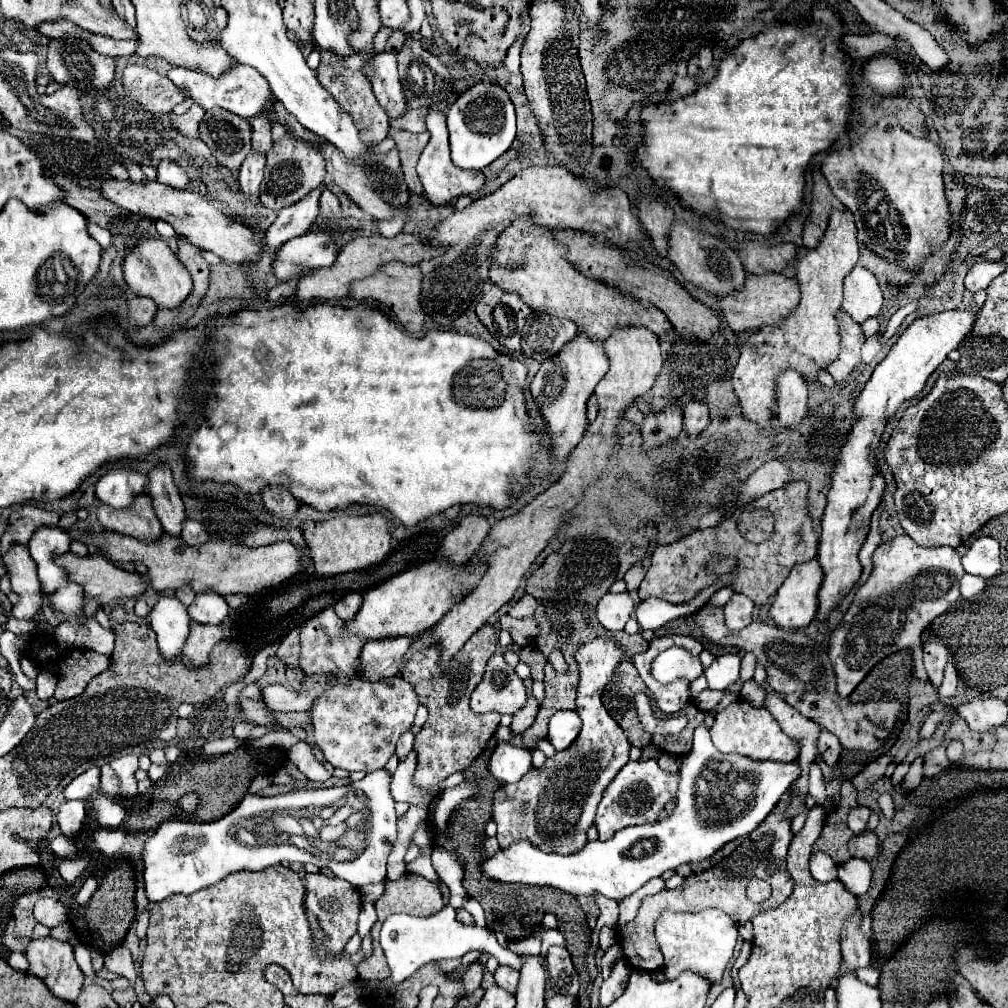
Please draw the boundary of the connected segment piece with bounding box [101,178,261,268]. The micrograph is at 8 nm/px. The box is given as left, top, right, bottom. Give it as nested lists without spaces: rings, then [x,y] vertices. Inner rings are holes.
[[[109,178],[101,182],[101,194],[121,206],[123,210],[129,210],[137,218],[149,218],[149,220],[163,220],[175,228],[175,232],[183,238],[187,238],[191,244],[195,244],[201,250],[209,250],[217,254],[221,260],[229,262],[231,266],[241,268],[243,262],[257,256],[261,248],[261,234],[251,232],[249,226],[237,222],[235,218],[227,216],[221,208],[213,206],[207,198],[203,198],[199,192],[193,190],[173,190],[159,182],[133,182],[133,180],[117,180]]]

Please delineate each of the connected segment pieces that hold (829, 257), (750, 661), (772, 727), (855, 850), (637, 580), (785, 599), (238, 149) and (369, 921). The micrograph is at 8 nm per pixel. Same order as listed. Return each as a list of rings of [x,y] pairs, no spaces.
[[[833,210],[829,214],[827,230],[825,230],[823,238],[819,240],[819,244],[815,248],[809,248],[805,252],[805,256],[801,260],[797,260],[797,264],[795,264],[795,280],[799,282],[799,290],[801,290],[801,300],[799,300],[795,312],[791,312],[791,316],[783,318],[783,322],[779,326],[759,328],[741,348],[741,356],[733,370],[731,382],[733,382],[735,394],[739,398],[739,404],[741,404],[747,420],[753,420],[753,422],[765,426],[769,422],[769,418],[773,416],[773,406],[775,406],[773,386],[775,386],[775,376],[779,374],[779,370],[791,366],[791,368],[799,370],[805,380],[817,380],[819,368],[825,368],[831,360],[837,358],[839,326],[835,320],[835,312],[841,308],[841,300],[843,300],[843,278],[845,278],[845,274],[849,274],[853,270],[853,266],[857,264],[857,258],[859,258],[859,242],[857,242],[857,226],[855,226],[853,214],[849,210]]]
[[[751,652],[746,653],[741,662],[739,680],[745,682],[746,679],[751,679],[754,676],[756,658]]]
[[[739,700],[715,714],[715,722],[711,726],[711,738],[719,752],[725,754],[735,752],[751,760],[777,760],[781,764],[789,764],[799,756],[797,746],[791,744],[791,738],[781,730],[773,714],[765,708],[755,708],[745,700]]]
[[[869,830],[857,834],[849,846],[849,852],[851,856],[857,856],[857,858],[865,858],[865,860],[871,860],[875,854],[877,854],[877,836]]]
[[[645,558],[645,560],[641,560],[641,562],[637,562],[635,566],[631,566],[629,570],[627,570],[627,574],[625,574],[625,584],[627,584],[627,592],[631,592],[631,590],[637,590],[639,588],[639,584],[641,584],[641,580],[645,578],[645,574],[647,574],[647,570],[649,570],[649,558]]]
[[[815,558],[797,564],[775,594],[769,608],[769,622],[783,630],[807,628],[817,612],[817,590],[821,578],[823,572]]]
[[[211,108],[199,124],[199,138],[209,146],[215,160],[233,174],[251,150],[251,124],[223,108]]]
[[[363,904],[363,910],[361,910],[361,914],[359,914],[359,936],[361,938],[365,938],[367,934],[369,934],[369,930],[371,930],[371,926],[375,924],[375,918],[377,918],[377,914],[375,914],[375,906],[373,904]]]

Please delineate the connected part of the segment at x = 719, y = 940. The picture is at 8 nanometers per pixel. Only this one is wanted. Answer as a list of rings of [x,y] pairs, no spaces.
[[[711,908],[711,910],[701,910],[695,914],[663,912],[659,922],[655,924],[655,936],[665,956],[663,972],[669,980],[675,980],[685,970],[689,970],[689,972],[695,972],[711,980],[711,984],[719,984],[723,978],[725,966],[733,958],[733,950],[735,950],[739,932],[737,932],[737,924],[727,914],[723,914],[717,908]]]

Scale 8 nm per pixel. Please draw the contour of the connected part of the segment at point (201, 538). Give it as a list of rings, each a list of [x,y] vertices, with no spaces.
[[[185,520],[183,522],[183,530],[181,530],[181,538],[185,544],[189,546],[199,546],[203,542],[209,540],[209,534],[205,532],[205,528],[197,522],[197,520]]]

